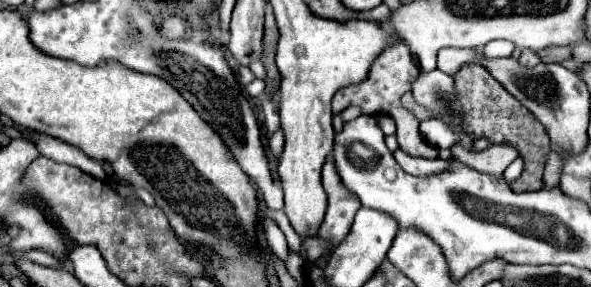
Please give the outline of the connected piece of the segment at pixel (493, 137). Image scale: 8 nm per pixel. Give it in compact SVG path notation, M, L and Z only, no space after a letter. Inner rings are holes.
M468 64L452 74L456 86L456 102L462 106L462 130L474 140L488 138L490 144L508 144L518 150L524 160L524 170L518 180L510 184L514 192L530 192L542 188L542 170L550 152L550 138L540 120L510 96L482 66Z

